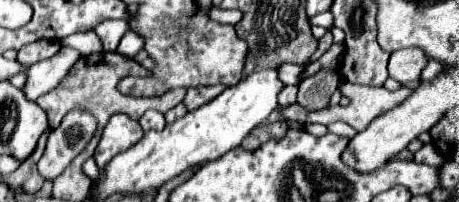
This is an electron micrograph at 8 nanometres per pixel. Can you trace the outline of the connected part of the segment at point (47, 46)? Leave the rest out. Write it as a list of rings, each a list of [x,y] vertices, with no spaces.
[[[45,39],[33,41],[17,51],[17,63],[21,63],[23,67],[31,67],[37,61],[53,57],[59,49],[61,49],[59,41],[45,41]]]

